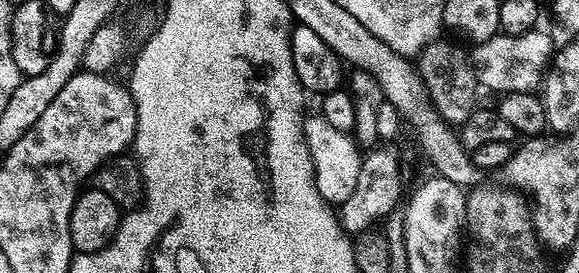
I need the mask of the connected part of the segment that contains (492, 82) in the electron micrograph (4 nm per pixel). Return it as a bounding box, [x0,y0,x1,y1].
[474,28,554,94]

